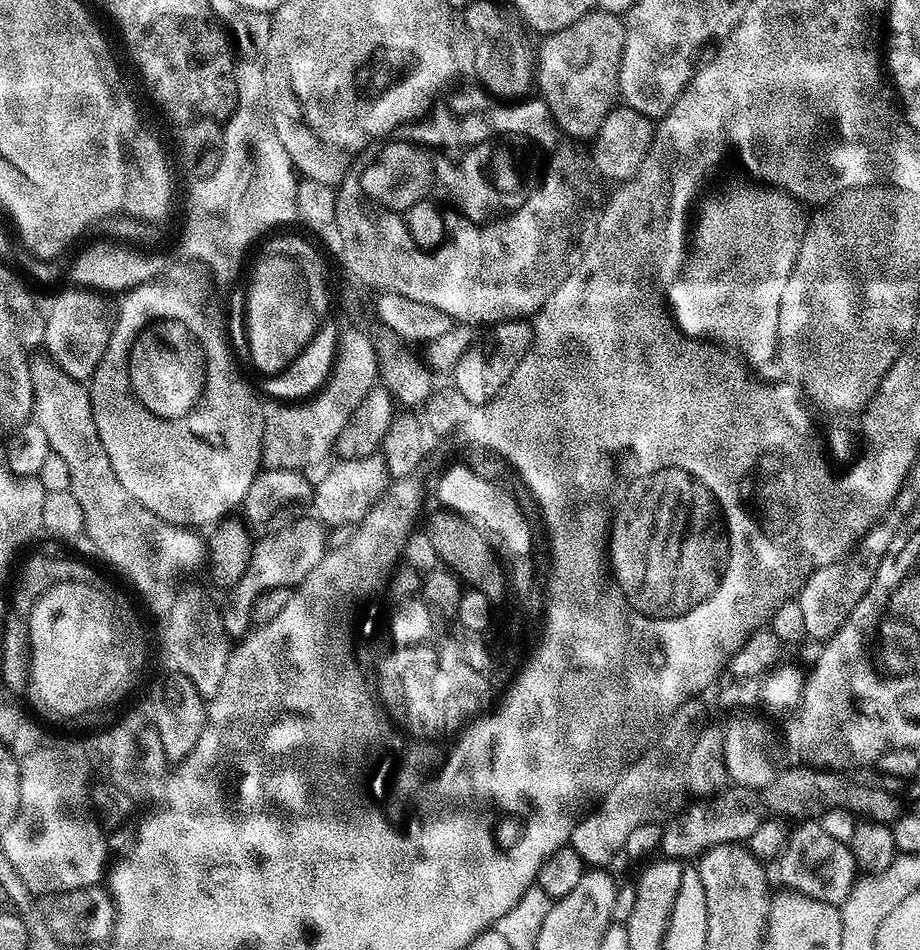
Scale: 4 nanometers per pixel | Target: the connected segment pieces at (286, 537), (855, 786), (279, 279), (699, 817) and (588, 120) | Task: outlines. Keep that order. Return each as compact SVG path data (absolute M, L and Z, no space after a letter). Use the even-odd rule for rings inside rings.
M304 514L290 526L282 526L282 530L274 534L259 537L252 545L252 557L246 566L246 574L242 574L242 578L238 578L238 582L227 589L228 601L219 605L225 635L229 638L248 635L253 627L252 607L259 596L266 594L266 590L295 589L303 582L330 551L328 535L325 525L311 515Z
M800 766L804 768L788 768L777 771L776 776L769 785L762 790L764 796L764 808L769 817L785 818L789 816L792 822L803 822L818 818L826 810L831 808L841 808L847 812L854 813L861 821L869 824L887 824L891 826L902 815L902 804L893 793L885 791L882 786L871 788L868 784L859 784L856 780L851 780L851 775L844 772L833 772L827 768L818 768L815 766Z
M285 256L266 257L253 270L252 285L246 288L246 351L252 355L253 366L263 374L283 372L318 329L318 316L308 304L297 265Z
M729 786L715 796L700 798L680 808L674 818L663 825L664 833L660 838L659 851L667 859L695 861L704 855L709 848L719 844L735 844L747 841L750 834L760 825L762 813L760 804L749 789Z
M593 10L587 12L578 22L570 22L557 32L547 33L543 37L539 50L535 53L535 83L540 84L539 99L550 110L552 121L564 131L564 135L573 141L591 141L598 134L600 127L612 109L617 107L620 94L620 67L624 53L624 22L621 17Z

